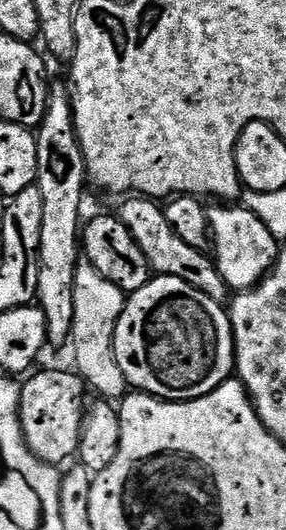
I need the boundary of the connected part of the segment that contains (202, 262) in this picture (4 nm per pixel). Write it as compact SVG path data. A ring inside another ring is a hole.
M131 195L124 201L127 202L117 209L117 216L121 219L121 223L125 223L125 227L129 227L129 235L137 239L137 247L145 251L145 259L149 259L152 270L156 274L181 279L197 287L197 291L209 295L209 299L214 301L223 303L228 300L227 284L225 279L221 279L214 260L204 250L189 247L189 243L185 243L185 239L181 239L181 235L177 235L173 227L169 227L169 219L165 219L162 204L142 195Z

